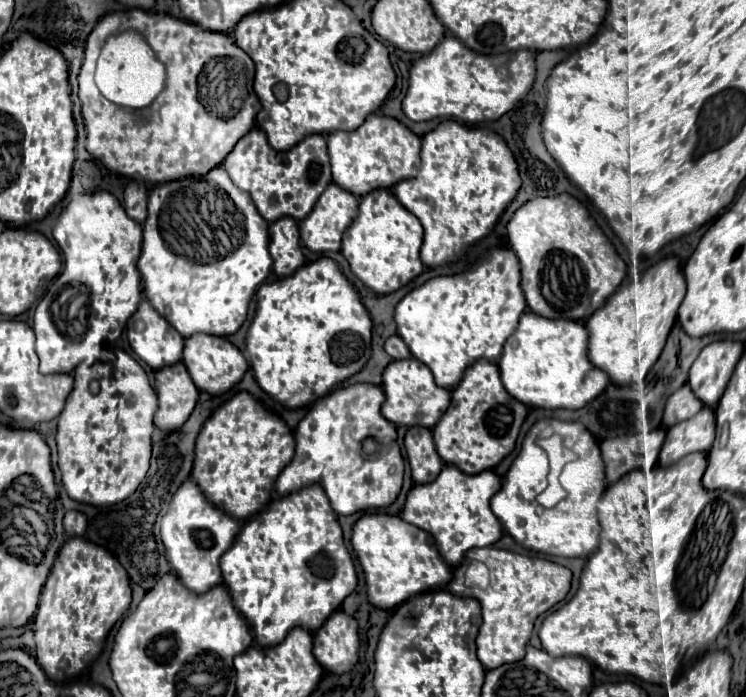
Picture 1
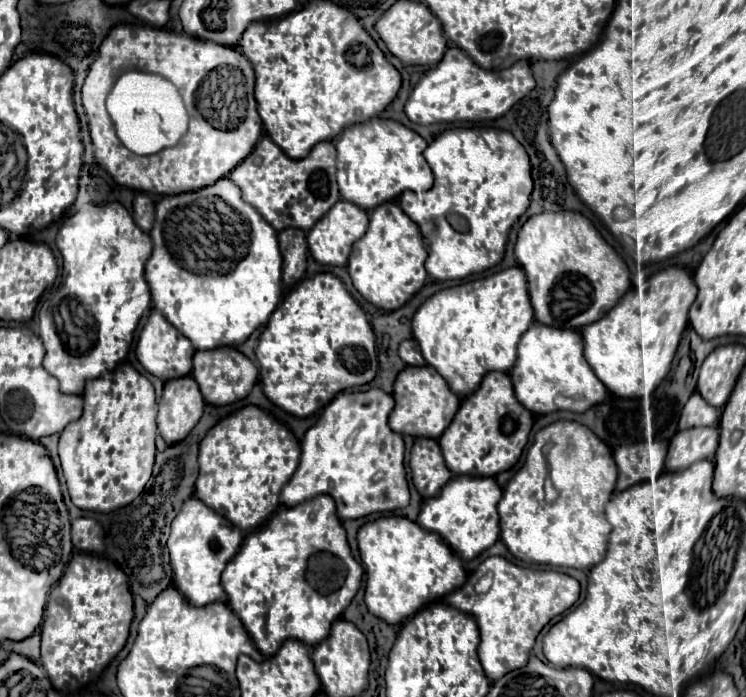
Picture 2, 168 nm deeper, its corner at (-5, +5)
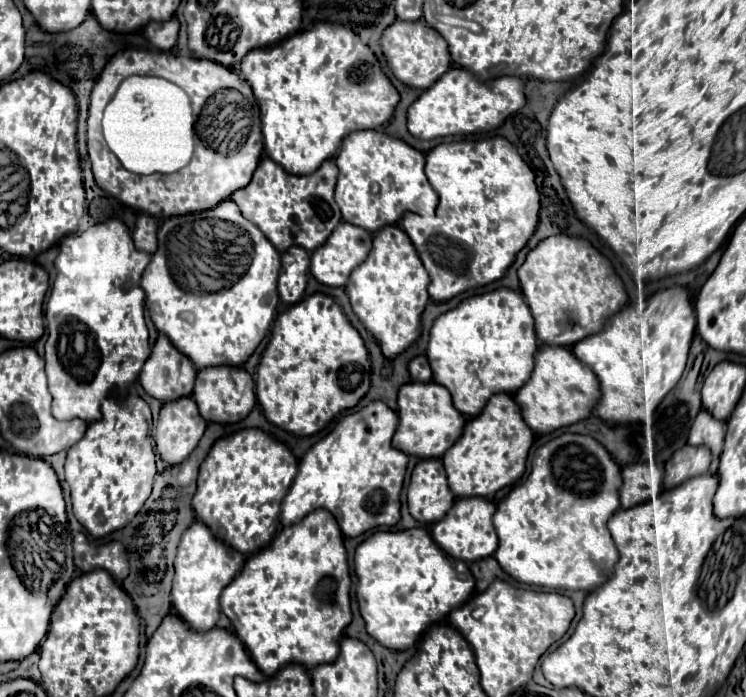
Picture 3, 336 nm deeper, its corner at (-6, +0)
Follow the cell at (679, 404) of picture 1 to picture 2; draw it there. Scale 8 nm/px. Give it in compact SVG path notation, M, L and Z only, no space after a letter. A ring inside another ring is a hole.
M695 392L689 402L685 404L683 412L681 412L681 420L679 420L679 430L687 430L687 428L701 428L701 426L717 426L719 422L719 412L717 408L709 406L699 392Z

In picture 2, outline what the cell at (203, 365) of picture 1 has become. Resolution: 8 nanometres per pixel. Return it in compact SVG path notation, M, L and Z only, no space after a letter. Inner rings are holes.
M225 346L217 350L197 350L193 358L191 376L199 384L199 390L203 392L205 402L215 404L215 406L225 406L225 404L243 400L251 392L251 388L257 382L257 368L247 356L243 356L235 348Z

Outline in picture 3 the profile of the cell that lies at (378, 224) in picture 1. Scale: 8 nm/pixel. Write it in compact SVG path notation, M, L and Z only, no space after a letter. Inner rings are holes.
M386 225L374 233L374 247L372 247L370 255L366 257L366 261L360 263L350 273L348 283L346 283L346 293L350 297L354 313L360 317L364 327L378 339L386 357L396 357L400 351L404 351L410 343L414 343L418 339L420 315L428 303L428 291L426 291L428 283L430 283L430 277L410 241L410 237L404 233L404 229L400 229L398 225Z

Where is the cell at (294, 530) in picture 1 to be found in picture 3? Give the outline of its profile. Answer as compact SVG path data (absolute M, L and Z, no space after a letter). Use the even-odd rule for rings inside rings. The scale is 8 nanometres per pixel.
M316 509L302 521L282 527L264 549L252 553L240 573L224 587L220 605L260 671L270 677L288 663L300 663L306 665L306 669L312 669L320 663L332 663L338 657L344 627L352 621L350 585L352 579L346 563L342 531L330 511Z

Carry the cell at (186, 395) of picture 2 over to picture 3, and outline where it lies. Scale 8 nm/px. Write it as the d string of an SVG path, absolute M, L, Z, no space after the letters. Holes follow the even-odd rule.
M190 397L164 403L154 435L160 457L168 465L182 463L198 445L204 429L206 421Z

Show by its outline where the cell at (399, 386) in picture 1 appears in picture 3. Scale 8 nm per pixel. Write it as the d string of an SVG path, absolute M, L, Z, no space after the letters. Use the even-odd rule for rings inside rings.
M406 383L398 393L398 429L392 445L416 457L442 457L460 437L466 417L454 407L448 389L440 383Z

